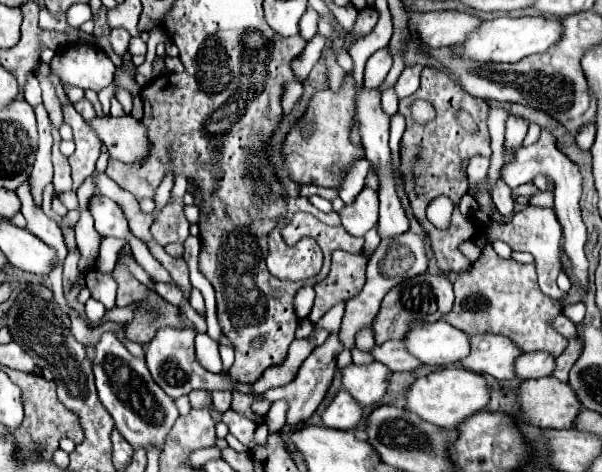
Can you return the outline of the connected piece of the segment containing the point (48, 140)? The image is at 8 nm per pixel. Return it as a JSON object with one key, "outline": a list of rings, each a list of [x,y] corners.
{"outline":[[[38,104],[34,108],[38,118],[38,150],[36,150],[36,162],[32,164],[32,172],[28,176],[32,186],[32,200],[40,208],[42,206],[42,192],[52,182],[52,162],[50,162],[50,148],[52,148],[52,132],[50,132],[50,118],[44,110],[44,104]]]}

